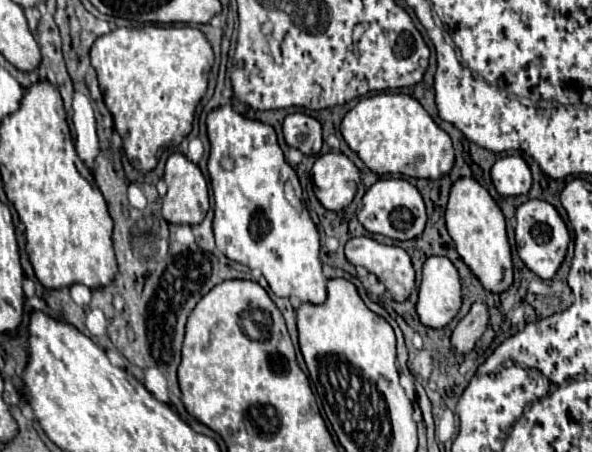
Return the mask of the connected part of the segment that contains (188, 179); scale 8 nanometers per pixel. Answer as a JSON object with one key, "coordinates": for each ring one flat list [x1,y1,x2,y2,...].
{"coordinates":[[171,154,165,164,163,180,167,184,167,194,162,199,161,216,171,224,201,224,209,210,209,190,201,170,183,154]]}

